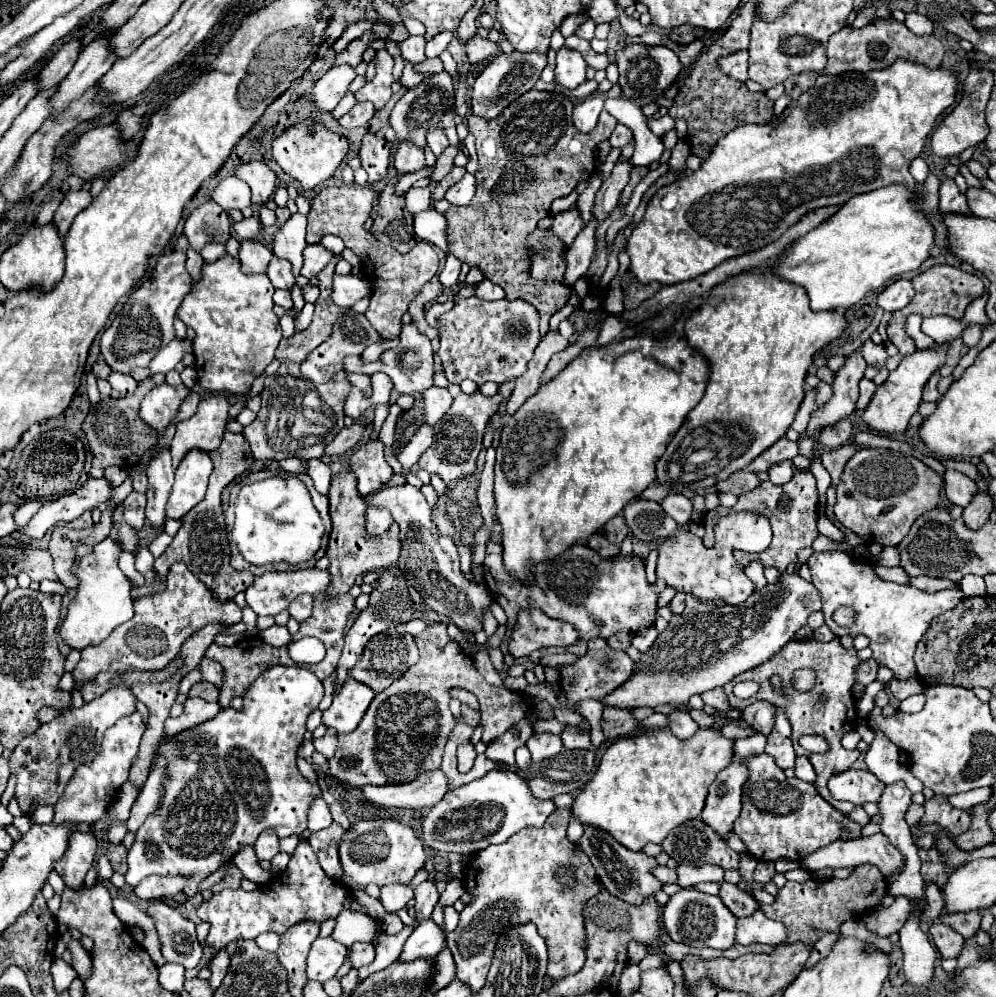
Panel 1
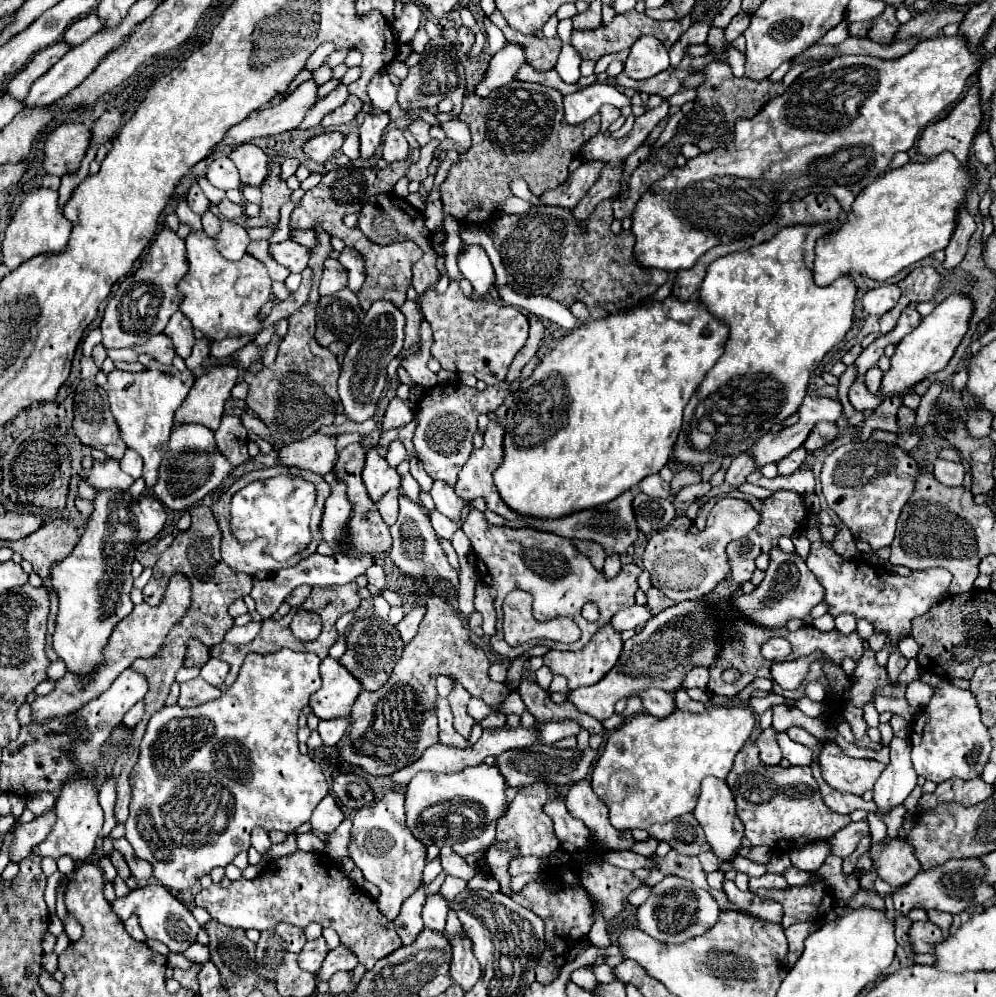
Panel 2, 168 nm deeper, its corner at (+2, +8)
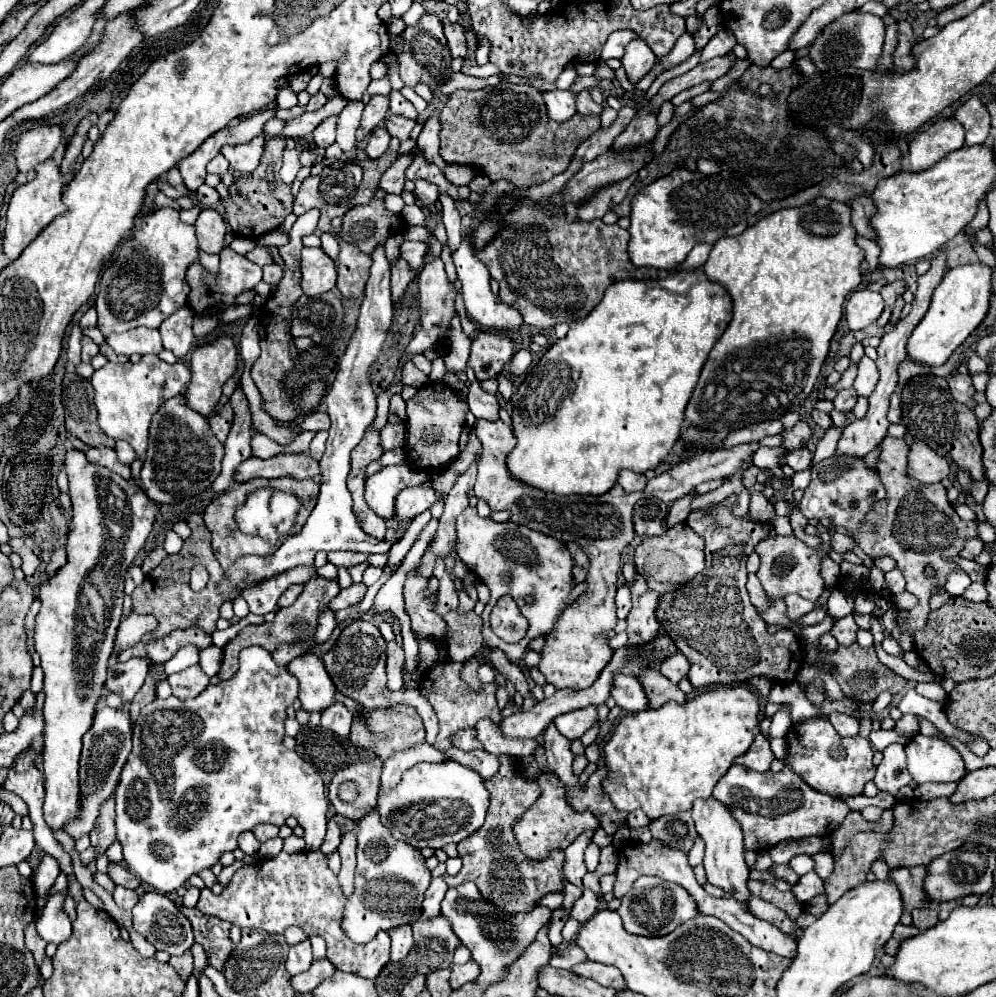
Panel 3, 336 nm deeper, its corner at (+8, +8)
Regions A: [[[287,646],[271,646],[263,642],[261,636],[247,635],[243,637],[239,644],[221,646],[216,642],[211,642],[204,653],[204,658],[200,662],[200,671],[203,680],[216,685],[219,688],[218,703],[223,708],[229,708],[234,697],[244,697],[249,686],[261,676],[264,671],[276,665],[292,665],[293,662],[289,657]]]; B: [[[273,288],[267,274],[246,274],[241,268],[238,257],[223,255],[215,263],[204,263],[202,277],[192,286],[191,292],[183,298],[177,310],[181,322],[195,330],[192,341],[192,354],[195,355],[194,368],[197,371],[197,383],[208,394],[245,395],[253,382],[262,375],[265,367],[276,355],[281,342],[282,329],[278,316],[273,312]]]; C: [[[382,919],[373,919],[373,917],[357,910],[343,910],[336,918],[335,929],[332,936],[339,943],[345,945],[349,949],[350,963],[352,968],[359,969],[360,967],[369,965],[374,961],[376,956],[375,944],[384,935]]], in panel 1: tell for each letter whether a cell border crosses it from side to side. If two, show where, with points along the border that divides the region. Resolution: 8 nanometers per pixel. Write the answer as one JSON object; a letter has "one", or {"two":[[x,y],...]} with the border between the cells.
{"A":{"two":[[204,658],[216,660],[222,667],[223,680],[220,688]]},"B":"one","C":{"two":[[374,944],[369,941],[355,941],[348,948]]}}

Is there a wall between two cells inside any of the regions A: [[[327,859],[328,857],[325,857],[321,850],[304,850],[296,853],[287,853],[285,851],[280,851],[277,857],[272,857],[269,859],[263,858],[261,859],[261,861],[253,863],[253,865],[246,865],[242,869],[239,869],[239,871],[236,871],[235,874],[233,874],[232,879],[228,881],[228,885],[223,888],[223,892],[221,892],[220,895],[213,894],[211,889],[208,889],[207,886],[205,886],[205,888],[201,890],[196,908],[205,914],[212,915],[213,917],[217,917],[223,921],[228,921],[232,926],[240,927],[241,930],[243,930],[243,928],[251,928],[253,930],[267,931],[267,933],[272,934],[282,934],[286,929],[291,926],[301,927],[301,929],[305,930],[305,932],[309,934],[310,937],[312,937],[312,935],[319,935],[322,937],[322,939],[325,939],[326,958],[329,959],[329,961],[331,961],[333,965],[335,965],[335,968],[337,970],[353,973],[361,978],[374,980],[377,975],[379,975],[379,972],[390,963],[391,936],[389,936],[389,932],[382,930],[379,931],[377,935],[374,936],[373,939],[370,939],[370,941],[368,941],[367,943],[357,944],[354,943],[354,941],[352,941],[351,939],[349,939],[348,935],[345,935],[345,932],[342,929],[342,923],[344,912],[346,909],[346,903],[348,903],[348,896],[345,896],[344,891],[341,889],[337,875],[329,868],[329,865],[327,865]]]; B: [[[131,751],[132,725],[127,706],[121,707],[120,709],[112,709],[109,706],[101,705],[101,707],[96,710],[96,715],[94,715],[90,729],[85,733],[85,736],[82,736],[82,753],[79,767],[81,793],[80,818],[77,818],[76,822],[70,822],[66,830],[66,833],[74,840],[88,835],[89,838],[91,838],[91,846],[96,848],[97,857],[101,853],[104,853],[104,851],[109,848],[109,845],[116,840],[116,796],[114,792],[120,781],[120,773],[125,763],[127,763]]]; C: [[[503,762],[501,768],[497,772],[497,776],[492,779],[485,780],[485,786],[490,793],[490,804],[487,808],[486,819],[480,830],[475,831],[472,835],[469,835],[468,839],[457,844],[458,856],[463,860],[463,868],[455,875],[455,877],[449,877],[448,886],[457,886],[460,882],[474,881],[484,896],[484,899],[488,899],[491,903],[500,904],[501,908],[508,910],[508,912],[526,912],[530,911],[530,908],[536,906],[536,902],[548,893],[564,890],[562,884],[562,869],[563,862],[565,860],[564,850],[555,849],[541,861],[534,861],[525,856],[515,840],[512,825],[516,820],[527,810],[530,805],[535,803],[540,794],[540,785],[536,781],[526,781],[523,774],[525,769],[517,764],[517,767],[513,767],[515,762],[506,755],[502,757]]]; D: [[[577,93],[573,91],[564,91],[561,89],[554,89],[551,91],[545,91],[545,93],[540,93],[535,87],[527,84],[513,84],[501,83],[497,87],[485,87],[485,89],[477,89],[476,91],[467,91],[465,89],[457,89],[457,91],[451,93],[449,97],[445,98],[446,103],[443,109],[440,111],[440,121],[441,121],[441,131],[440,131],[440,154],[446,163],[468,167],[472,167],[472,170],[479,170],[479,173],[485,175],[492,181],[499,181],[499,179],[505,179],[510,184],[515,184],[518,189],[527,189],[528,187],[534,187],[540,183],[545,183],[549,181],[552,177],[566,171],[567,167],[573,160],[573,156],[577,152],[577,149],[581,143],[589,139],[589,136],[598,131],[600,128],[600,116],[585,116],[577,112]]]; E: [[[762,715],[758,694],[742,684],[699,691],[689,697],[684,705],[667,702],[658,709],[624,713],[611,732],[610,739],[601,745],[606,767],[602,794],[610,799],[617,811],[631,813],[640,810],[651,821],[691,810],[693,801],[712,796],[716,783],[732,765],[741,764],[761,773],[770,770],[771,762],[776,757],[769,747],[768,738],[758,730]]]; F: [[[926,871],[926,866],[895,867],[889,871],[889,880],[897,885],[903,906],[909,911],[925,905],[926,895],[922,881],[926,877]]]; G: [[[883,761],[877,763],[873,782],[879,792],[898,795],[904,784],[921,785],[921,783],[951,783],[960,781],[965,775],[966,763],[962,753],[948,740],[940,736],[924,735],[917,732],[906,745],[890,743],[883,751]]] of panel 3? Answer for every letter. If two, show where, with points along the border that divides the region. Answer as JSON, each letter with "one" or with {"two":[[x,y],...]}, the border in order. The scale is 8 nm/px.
{"A":"one","B":{"two":[[113,793],[97,807],[97,815],[88,834]]},"C":"one","D":{"two":[[542,93],[542,99],[546,105],[548,116],[553,120],[562,122],[578,112]]},"E":{"two":[[758,731],[748,748],[733,761],[734,763]]},"F":"one","G":{"two":[[904,745],[906,769],[913,784]]}}

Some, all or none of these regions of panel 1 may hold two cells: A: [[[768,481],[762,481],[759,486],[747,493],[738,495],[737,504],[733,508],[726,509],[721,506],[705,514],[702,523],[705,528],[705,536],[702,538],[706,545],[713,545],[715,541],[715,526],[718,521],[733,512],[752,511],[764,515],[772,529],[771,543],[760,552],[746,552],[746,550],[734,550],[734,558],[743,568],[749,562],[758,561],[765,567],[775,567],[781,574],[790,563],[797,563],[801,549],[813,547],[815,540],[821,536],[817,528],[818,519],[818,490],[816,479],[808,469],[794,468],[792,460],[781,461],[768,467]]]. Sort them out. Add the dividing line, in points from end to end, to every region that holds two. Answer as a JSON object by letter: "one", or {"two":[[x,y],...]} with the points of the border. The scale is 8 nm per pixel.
{"A":{"two":[[794,468],[791,477],[786,482],[775,485],[769,480]]}}

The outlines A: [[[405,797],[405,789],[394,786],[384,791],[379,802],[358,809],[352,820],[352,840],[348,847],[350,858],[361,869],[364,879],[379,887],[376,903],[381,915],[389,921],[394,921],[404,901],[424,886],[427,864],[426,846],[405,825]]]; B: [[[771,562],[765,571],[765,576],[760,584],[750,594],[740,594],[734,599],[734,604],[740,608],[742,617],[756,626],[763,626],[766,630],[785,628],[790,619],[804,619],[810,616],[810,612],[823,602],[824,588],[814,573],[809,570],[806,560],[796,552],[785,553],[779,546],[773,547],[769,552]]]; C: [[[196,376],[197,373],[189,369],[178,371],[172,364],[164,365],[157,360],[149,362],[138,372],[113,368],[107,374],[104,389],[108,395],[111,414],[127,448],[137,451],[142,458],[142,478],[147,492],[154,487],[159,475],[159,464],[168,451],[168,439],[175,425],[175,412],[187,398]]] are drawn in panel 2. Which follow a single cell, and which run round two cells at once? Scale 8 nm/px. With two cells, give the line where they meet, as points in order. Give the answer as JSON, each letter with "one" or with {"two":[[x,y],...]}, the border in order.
{"A":"one","B":"one","C":"one"}

